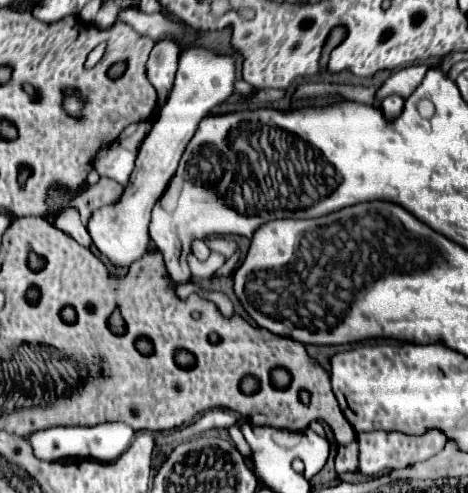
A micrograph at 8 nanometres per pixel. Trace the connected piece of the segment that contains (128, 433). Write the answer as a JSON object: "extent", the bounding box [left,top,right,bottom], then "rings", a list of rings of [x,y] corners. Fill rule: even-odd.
{"extent":[28,423,134,461],"rings":[[[102,423],[94,427],[52,427],[28,437],[32,453],[40,461],[61,461],[68,457],[84,457],[96,461],[114,461],[128,449],[134,439],[134,431],[124,423]]]}

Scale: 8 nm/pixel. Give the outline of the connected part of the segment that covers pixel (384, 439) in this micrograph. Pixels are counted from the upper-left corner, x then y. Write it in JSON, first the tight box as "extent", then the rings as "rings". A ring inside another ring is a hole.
{"extent":[358,429,446,475],"rings":[[[436,429],[428,431],[424,437],[412,437],[412,435],[404,435],[404,433],[396,433],[396,431],[370,431],[370,433],[358,433],[358,445],[360,445],[360,463],[358,463],[358,471],[362,475],[378,475],[384,469],[404,469],[408,465],[414,465],[418,461],[426,461],[432,455],[436,455],[438,451],[442,451],[442,447],[446,445],[444,435],[436,433]]]}

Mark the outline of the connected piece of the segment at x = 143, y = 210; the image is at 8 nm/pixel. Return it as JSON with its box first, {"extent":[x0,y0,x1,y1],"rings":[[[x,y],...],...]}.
{"extent":[88,47,236,267],"rings":[[[192,47],[188,51],[182,51],[176,79],[182,83],[174,83],[168,101],[160,109],[158,121],[152,125],[152,131],[146,135],[138,151],[130,183],[124,189],[120,201],[116,205],[98,209],[88,223],[88,233],[96,249],[102,255],[106,255],[110,263],[116,267],[130,267],[134,261],[142,259],[148,253],[150,245],[148,221],[152,205],[160,199],[160,195],[168,187],[168,181],[176,173],[178,161],[188,141],[194,137],[200,121],[206,115],[210,115],[210,111],[216,105],[224,103],[234,93],[236,61],[232,55],[218,55],[204,47]]]}

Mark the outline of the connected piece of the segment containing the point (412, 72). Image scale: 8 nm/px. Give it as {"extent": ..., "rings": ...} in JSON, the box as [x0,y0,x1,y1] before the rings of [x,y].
{"extent":[376,65,426,99],"rings":[[[412,65],[412,67],[404,67],[400,71],[396,71],[384,85],[382,89],[378,91],[376,99],[384,99],[386,95],[392,95],[392,93],[400,93],[404,99],[420,85],[420,81],[424,79],[426,75],[426,65]]]}

